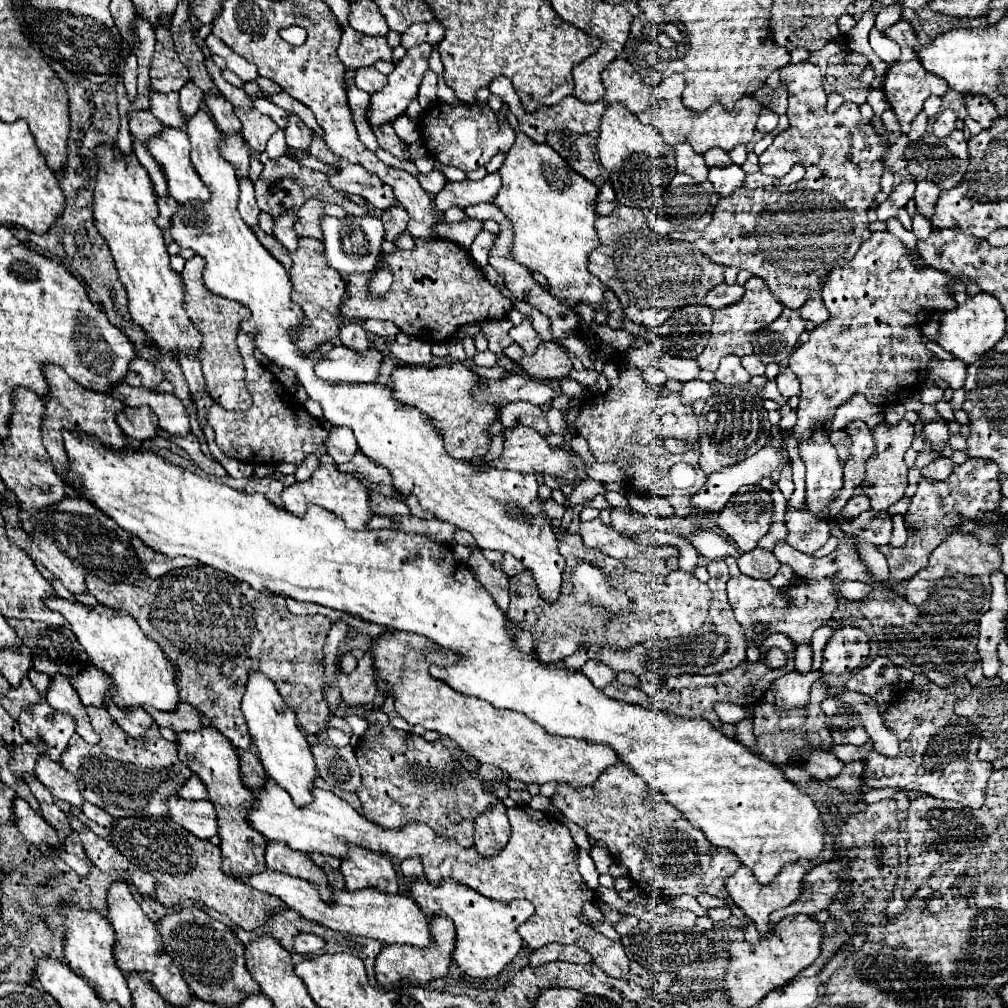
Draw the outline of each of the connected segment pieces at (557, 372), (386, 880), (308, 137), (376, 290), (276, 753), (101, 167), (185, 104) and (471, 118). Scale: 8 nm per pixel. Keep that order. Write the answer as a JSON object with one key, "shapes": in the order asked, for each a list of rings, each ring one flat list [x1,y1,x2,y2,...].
{"shapes":[[[542,341,532,357,524,355,520,345,512,343,508,349,504,349,504,355,518,363,524,373,538,377,540,381,558,381,572,369,572,361,568,359,564,347,556,341]],[[350,847,346,859,340,863,340,873,346,879,348,891,358,891,366,887,386,887,398,889,396,871,390,857,384,853,374,853,362,847]],[[290,115,288,127,286,127,286,143,288,143,288,147,306,151,310,147,310,141,312,141,312,131,304,125,302,119,298,119,296,115]],[[382,267,382,269,378,269,378,273,372,277,372,281,370,281,370,291,372,291,374,295,382,295,382,293,386,293,386,291,390,289,390,285,392,285,392,273,390,273,388,267]],[[260,671,248,675,246,693,242,697,242,713,248,721,252,745,256,745,258,749,258,757,266,775,272,777,280,787,284,787,298,807,308,805,312,801,310,789,314,787,314,779,318,777,310,745,298,729,294,711,290,711,282,697,276,693,272,679]],[[98,145,94,153,98,157,96,187,92,195,94,225,110,247,118,269,118,279,128,293,128,309,132,319,164,353,178,351,198,355,202,337,188,321,182,297,184,285,180,275,170,267,170,255,166,251,162,231,156,225,156,193,146,169,142,169,134,153,126,157,124,153,118,153,114,145]],[[188,81,180,89,180,113,182,113,182,117,188,121,200,109,202,101,204,101,204,91,200,87,196,87,192,81]],[[436,103,424,111,420,121,420,133,428,153,440,163,454,165,464,173,486,165,494,155,506,153,514,143,514,133,508,123,498,123,496,113,488,105,468,103]]]}

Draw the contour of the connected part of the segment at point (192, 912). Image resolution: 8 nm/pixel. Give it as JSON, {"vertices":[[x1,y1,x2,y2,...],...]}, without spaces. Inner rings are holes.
{"vertices":[[178,909,166,913,156,929,162,937,164,951,172,957,174,965,180,969,182,977,188,981,192,995,210,1001,224,1003,228,1007,238,1007,242,999,258,993,258,983,250,977,244,965,244,943,234,935,230,927,212,919,202,909]]}

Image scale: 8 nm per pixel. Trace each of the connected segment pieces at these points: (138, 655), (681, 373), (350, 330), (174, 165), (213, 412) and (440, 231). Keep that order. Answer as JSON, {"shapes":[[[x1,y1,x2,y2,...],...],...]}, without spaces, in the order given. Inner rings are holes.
{"shapes":[[[56,595,44,597,44,605,66,617,72,633,86,649,90,661,112,677,114,687,110,695,116,705,152,705,158,711,176,709,180,697,174,681,172,663,164,655,164,651,142,633,138,623,126,611,112,611,102,603,88,607]],[[664,355,660,361,660,369,668,375,668,379,676,379,680,383,686,383,686,381,700,377,700,367,692,359,680,359,680,357]],[[344,323,340,329,340,343,346,345,348,349,354,349,358,353,364,353,368,345,368,333,362,329,360,323]],[[164,127,158,137,152,137,150,141,146,141,146,149,148,149,150,155,158,161,160,169,166,173,168,193,170,193,178,203,208,201,208,199,210,199,210,191,208,191,206,185,202,183,202,179,198,177,196,169,192,167,192,161,190,161,190,141,188,141,188,135,186,135,184,129]],[[238,333,238,349,244,357,246,367,246,387,252,395,252,407,246,411,226,411,218,405,208,409,208,423,216,431,216,443,224,455,232,459,240,459,250,465,272,465,272,461,288,461,300,465,306,453,324,455,326,447,326,431,314,417,298,417,298,415,282,415,282,387,276,377,266,375,266,367,260,365,254,357,256,345,254,337,248,333],[244,437,244,439,242,439],[252,447,260,451,242,451]],[[464,219,464,221,456,221,456,223,446,223,446,221,438,221,432,231,438,235,438,237,444,237,444,239,450,239,450,241,456,241,458,245,462,245,464,249,470,247,470,243,474,241,474,237,480,233,482,229,482,223,478,223,476,219]]]}

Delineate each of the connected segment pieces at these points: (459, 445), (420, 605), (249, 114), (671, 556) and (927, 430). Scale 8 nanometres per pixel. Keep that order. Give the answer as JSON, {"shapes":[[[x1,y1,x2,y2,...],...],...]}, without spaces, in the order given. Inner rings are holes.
{"shapes":[[[450,363,440,367,398,365,392,371,390,387,392,387,394,399,400,405,418,407,418,411,432,421,432,425,442,435,446,453,450,453,450,457,458,461,476,463,480,461,480,457,488,453,490,435,486,427,498,417,498,407,488,403,478,403,472,399,472,389,478,385,478,381,480,381,480,375,476,375,464,363]],[[68,429,62,431,68,455,68,467,62,473,62,481,76,495,88,499,102,513,114,519,124,531,138,535,152,551,158,551,164,557,192,557,202,565,210,565,236,577,238,581,246,581,252,589,340,609,386,629,424,635,442,651,454,651,460,655,458,663,448,669,440,669,436,665,430,667,434,679,446,681,446,685,462,695,484,699,500,709,524,713,552,735,610,745,618,759,646,781,650,793,660,793,670,805,684,813,684,817,700,829,714,847,726,847,738,855,738,859,752,869,754,877,762,885,772,883,786,863,812,859,818,857,818,851,822,851,826,829,818,809,808,795,784,779,776,765,764,761,742,743,726,737,702,717,676,717,660,709,610,699,596,689,582,671,566,671,536,661,532,635,520,627,516,627,514,633,510,631,506,613,500,611,492,595,476,581,464,563,456,565,448,545,438,545,436,541,416,533,384,529,352,531,346,529,340,517,318,505,308,505,304,517,296,517,286,509,276,507,262,495,248,495,226,483,194,475,164,461,150,449,124,447,114,451,96,437,78,437]],[[236,109,236,117,242,121,242,139,246,141,246,145,256,151,256,153,262,153,266,149,266,141,278,131,276,123,268,117,268,115,262,115,260,111,256,109]],[[592,519,592,521,582,521,580,523,580,537,584,541,586,549,598,549,604,555,610,555,618,561,622,561,628,569,638,571,638,573,650,573,650,575,668,575,670,569,674,569,676,565,676,555,678,551,674,547,668,545,660,545,660,547,652,547,652,545,640,545,640,543,632,543,628,541,624,535,620,535,612,525,604,525,600,519]],[[936,419,936,421,926,423,922,433,928,437,930,447,932,447,932,449,936,449,936,451,942,451,944,443,946,443,946,439,948,439,948,435,950,435,950,431,948,431,948,427,946,427,946,421,944,421,944,419]]]}

